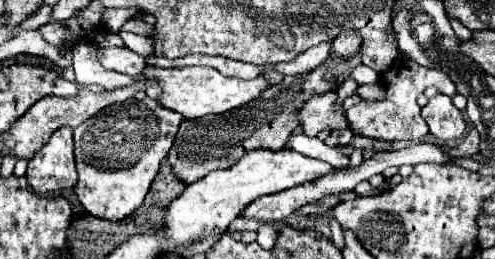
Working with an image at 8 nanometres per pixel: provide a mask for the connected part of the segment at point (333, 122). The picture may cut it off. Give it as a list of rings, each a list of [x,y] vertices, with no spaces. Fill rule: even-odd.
[[[332,90],[332,92],[326,92],[324,96],[318,96],[316,100],[312,100],[312,104],[304,106],[304,112],[300,112],[300,124],[304,126],[304,134],[316,136],[322,130],[348,128],[344,108],[334,110],[336,100],[338,100],[338,94]]]

